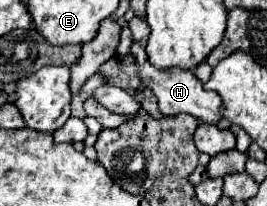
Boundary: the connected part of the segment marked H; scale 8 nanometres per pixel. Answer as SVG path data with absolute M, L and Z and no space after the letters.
M134 17L130 21L130 29L132 29L132 37L134 37L134 43L132 43L132 53L136 55L136 65L140 69L140 77L142 77L142 83L148 85L154 95L158 97L158 105L160 105L160 111L162 115L178 115L178 113L188 113L196 119L200 119L202 123L218 123L222 119L222 101L220 101L220 95L218 93L212 93L212 91L206 91L202 87L202 83L196 79L196 75L192 71L182 71L182 69L154 69L154 65L150 65L148 57L146 57L146 41L148 41L148 23L144 17Z

